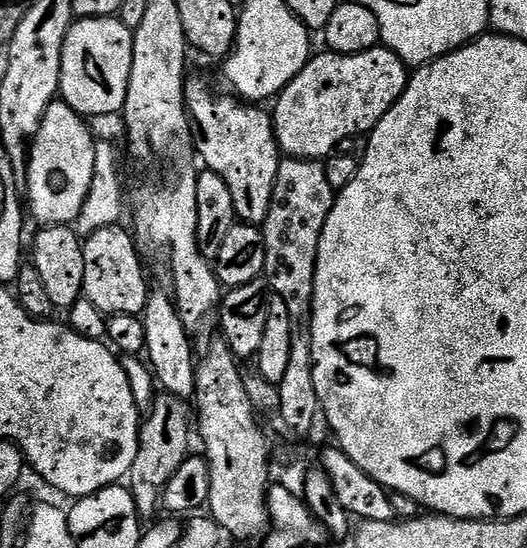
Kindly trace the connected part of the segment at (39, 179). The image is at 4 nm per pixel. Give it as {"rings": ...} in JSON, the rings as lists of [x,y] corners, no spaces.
{"rings":[[[56,102],[49,106],[34,140],[31,141],[25,190],[26,193],[27,190],[29,192],[29,216],[36,220],[36,225],[71,226],[81,214],[81,206],[85,206],[85,198],[89,198],[89,186],[93,186],[93,162],[97,143],[96,137],[91,137],[87,124],[88,121],[69,105]]]}

